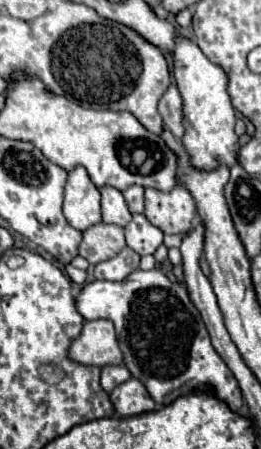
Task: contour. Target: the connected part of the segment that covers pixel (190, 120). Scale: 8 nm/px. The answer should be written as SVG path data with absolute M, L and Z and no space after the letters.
M177 37L173 61L177 87L183 97L183 115L187 129L183 135L183 147L191 159L193 169L213 171L219 165L233 167L239 157L239 137L233 131L237 117L227 93L227 75L223 73L223 69L219 69L219 65L207 61L203 51L195 43L183 37Z

